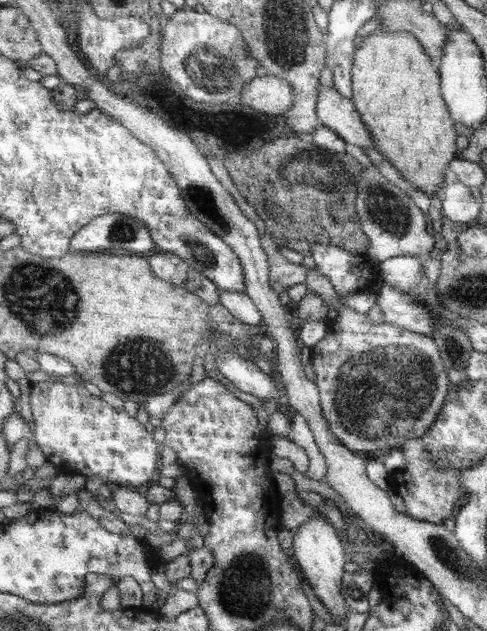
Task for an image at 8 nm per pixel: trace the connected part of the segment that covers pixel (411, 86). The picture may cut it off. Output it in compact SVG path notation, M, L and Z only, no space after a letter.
M376 30L365 37L358 47L352 71L352 100L361 114L365 126L369 127L376 149L387 159L412 187L426 194L438 193L451 175L450 164L455 159L457 131L452 113L442 93L442 77L433 67L433 59L424 45L410 32L387 32Z

